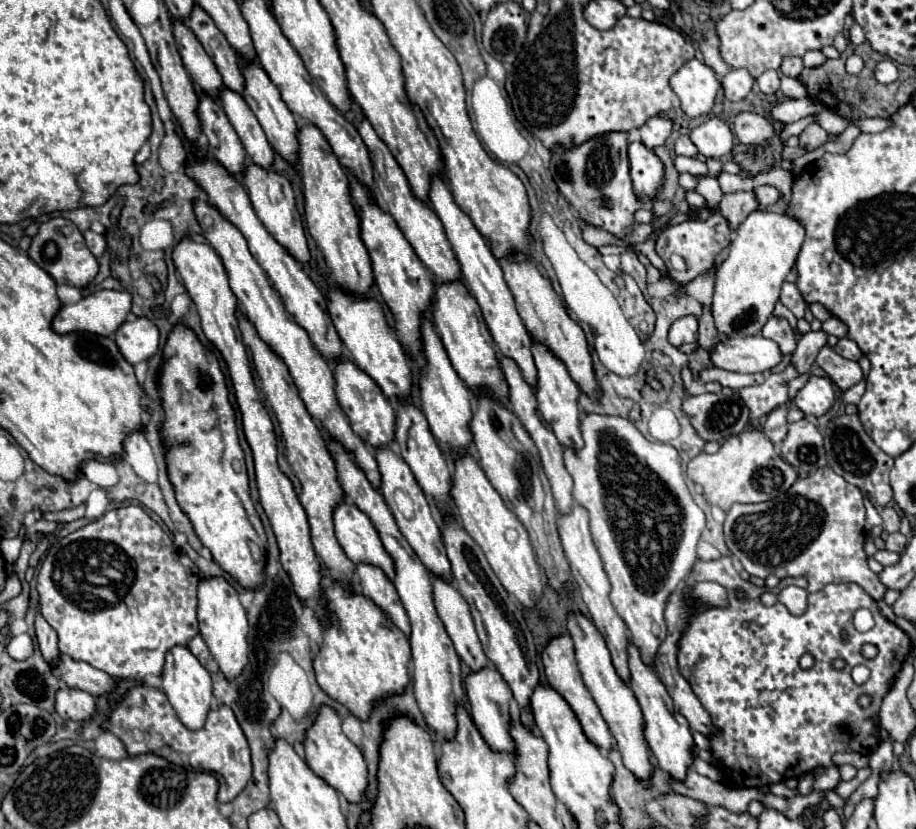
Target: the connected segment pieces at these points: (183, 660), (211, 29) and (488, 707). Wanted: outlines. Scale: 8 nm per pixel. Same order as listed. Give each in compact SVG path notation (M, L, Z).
M172 647L168 651L164 673L162 673L162 687L170 705L174 707L180 721L184 723L184 727L192 731L204 727L204 719L212 703L212 679L210 679L210 673L200 665L200 661L190 653L190 649Z
M200 5L194 7L188 27L196 35L196 39L202 43L204 51L212 57L214 65L218 67L220 75L224 77L224 85L230 91L242 93L244 91L244 75L242 75L242 67L238 65L238 55L228 45L224 33L214 25L210 15Z
M490 665L478 673L470 673L466 677L466 693L468 693L470 705L472 705L472 721L478 727L484 741L488 743L488 747L492 751L512 755L512 751L516 749L512 743L512 735L510 735L510 711L508 711L508 701L512 699L512 691L504 683L502 675Z

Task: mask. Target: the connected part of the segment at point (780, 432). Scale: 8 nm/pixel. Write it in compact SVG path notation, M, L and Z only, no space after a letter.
M776 407L776 411L770 411L766 421L764 421L762 431L776 445L780 445L782 439L786 437L786 433L788 433L788 419L786 417L788 417L786 407Z

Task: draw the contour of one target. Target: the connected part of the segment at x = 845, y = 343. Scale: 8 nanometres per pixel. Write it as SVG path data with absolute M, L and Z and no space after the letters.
M848 337L838 339L834 351L836 351L838 355L846 357L846 359L852 359L852 361L858 361L858 359L862 357L862 351L860 351L860 347L856 345L856 341L852 341L852 339L848 339Z

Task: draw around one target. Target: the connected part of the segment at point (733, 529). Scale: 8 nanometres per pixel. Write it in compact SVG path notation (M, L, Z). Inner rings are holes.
M822 467L820 471L808 475L806 479L796 479L796 483L772 501L742 505L736 503L724 521L724 537L726 545L742 563L742 567L756 577L768 577L770 573L784 577L804 577L808 581L808 591L820 591L828 583L858 583L866 589L870 597L876 601L884 599L886 587L880 583L878 575L870 571L868 557L864 553L864 537L866 537L866 513L864 513L864 497L856 485L850 485L844 477L836 475L830 467Z

